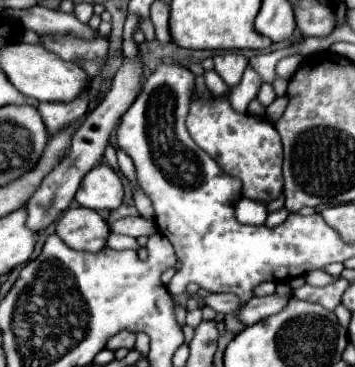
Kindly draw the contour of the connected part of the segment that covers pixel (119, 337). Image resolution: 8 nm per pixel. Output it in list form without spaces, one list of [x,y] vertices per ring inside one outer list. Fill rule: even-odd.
[[[119,332],[107,342],[107,348],[109,350],[117,350],[117,348],[133,350],[135,348],[135,334],[133,332]]]

